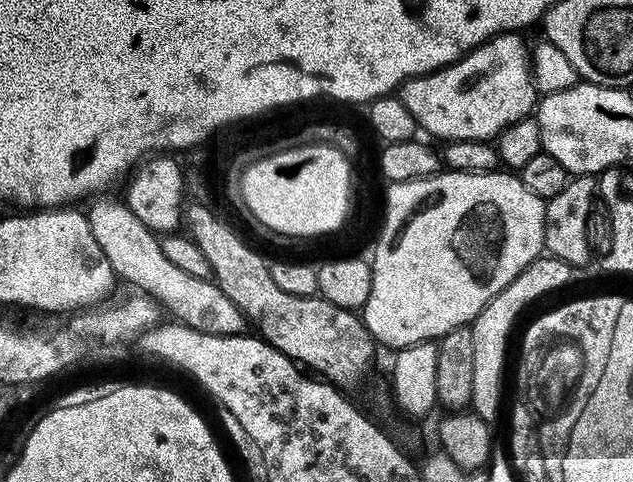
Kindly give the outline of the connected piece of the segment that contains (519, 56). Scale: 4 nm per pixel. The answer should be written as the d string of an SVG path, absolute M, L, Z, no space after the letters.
M516 33L495 35L448 67L404 80L398 98L410 109L417 128L443 141L492 141L511 123L529 118L537 106L538 92L532 78L530 47L520 38Z

